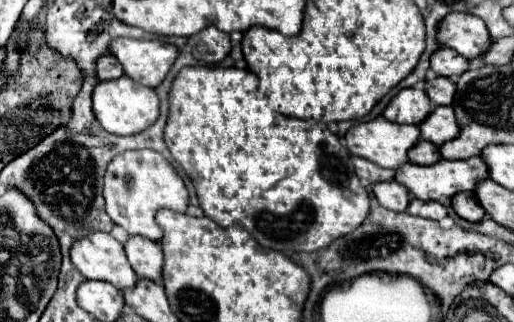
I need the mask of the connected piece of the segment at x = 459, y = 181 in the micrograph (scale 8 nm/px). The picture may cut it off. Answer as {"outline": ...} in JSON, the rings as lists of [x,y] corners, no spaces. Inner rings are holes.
{"outline":[[[470,157],[466,161],[438,161],[436,165],[430,167],[420,167],[414,163],[406,163],[396,171],[396,181],[406,185],[410,189],[410,195],[416,199],[452,199],[460,191],[474,191],[476,185],[484,179],[488,179],[488,165],[484,163],[482,157]]]}

